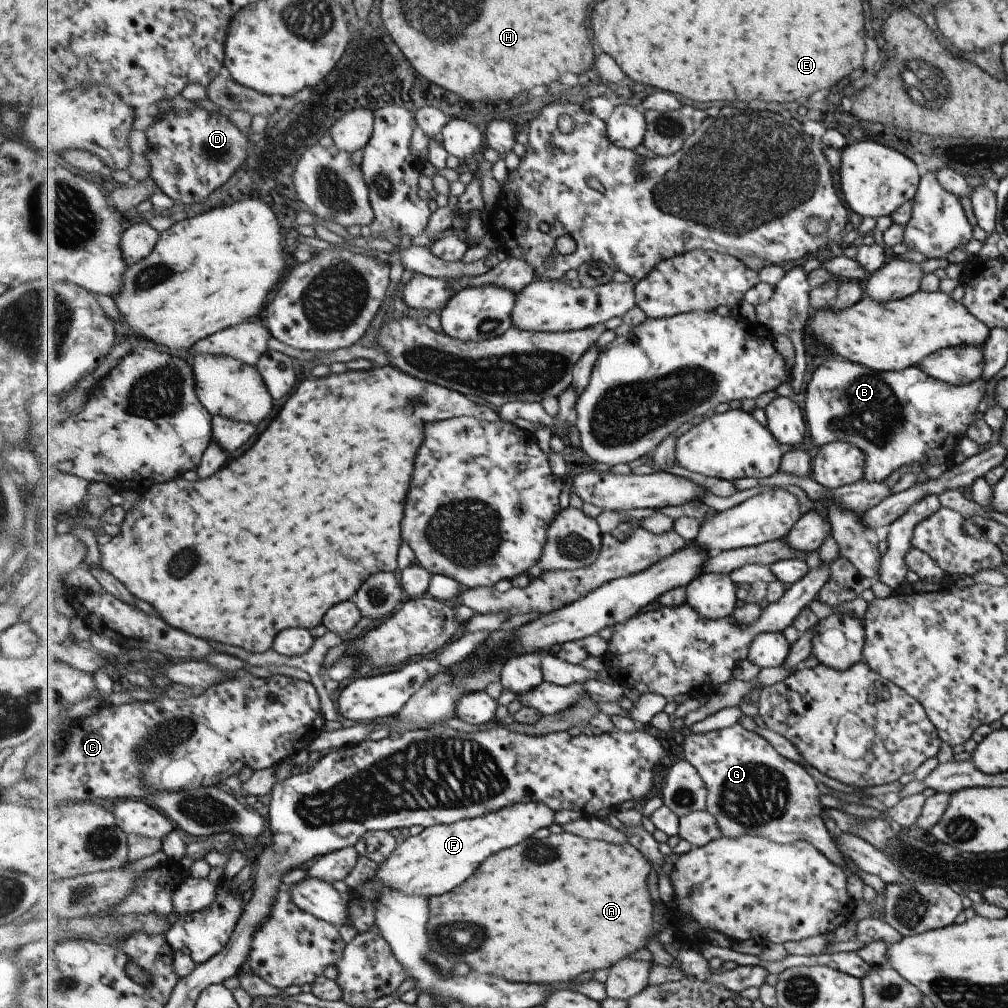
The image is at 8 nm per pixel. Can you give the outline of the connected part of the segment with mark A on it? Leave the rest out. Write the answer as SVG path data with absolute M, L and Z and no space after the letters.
M562 833L562 834L553 834L549 838L543 838L547 842L541 842L541 844L547 844L547 862L541 858L539 862L531 862L531 840L524 840L519 844L511 848L503 849L497 854L491 855L478 869L475 875L473 875L469 880L466 880L463 884L460 884L452 890L451 892L446 892L445 894L434 896L429 899L429 922L427 924L427 932L429 932L429 940L431 940L431 948L435 948L437 952L441 952L443 956L447 956L449 960L452 960L454 963L465 962L471 970L479 972L479 974L491 974L491 976L499 976L499 978L504 978L509 982L514 983L537 983L537 984L558 984L565 983L575 980L577 976L585 974L585 972L595 972L595 970L605 970L605 968L610 968L614 964L619 963L621 960L626 959L627 956L633 956L635 952L639 952L641 948L645 948L653 938L655 938L655 902L651 898L651 890L649 890L649 876L653 872L653 864L641 854L641 850L637 850L635 846L631 843L629 844L611 844L610 842L605 842L604 840L589 840L588 838L583 838L582 836L573 834L573 833Z

